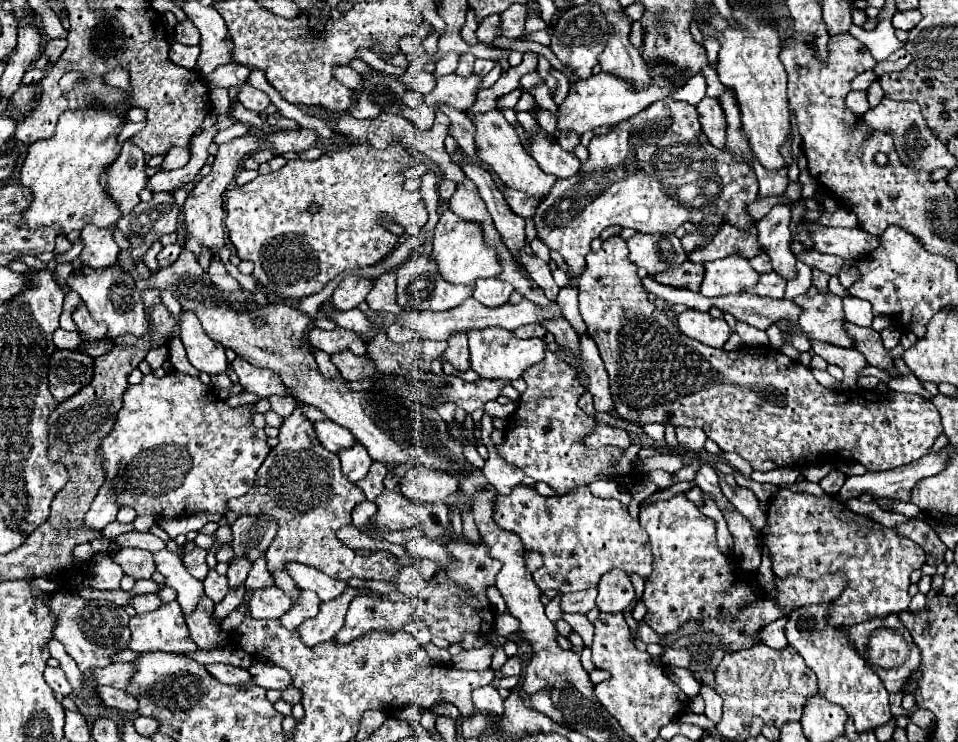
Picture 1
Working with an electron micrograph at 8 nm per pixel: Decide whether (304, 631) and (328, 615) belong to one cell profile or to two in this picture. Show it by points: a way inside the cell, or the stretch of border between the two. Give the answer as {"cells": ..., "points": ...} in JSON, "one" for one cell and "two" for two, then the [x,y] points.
{"cells":"one","points":[[311,634]]}

